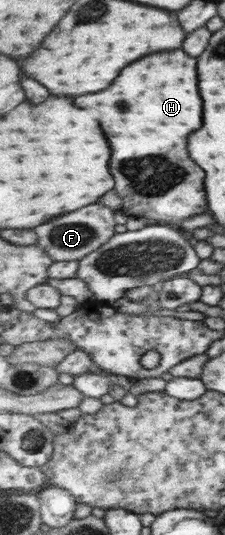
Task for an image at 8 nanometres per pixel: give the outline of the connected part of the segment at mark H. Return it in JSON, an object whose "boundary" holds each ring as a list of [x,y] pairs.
{"boundary":[[[183,49],[165,51],[147,55],[137,63],[125,67],[121,71],[121,79],[109,87],[109,91],[101,91],[95,95],[77,97],[75,103],[79,107],[101,109],[103,127],[113,147],[113,175],[117,179],[117,193],[125,201],[125,213],[131,216],[147,217],[148,222],[165,223],[177,226],[186,219],[201,215],[209,209],[207,193],[205,193],[205,171],[189,157],[187,145],[189,135],[203,127],[203,99],[199,93],[199,75],[197,75],[197,59],[189,57]]]}

